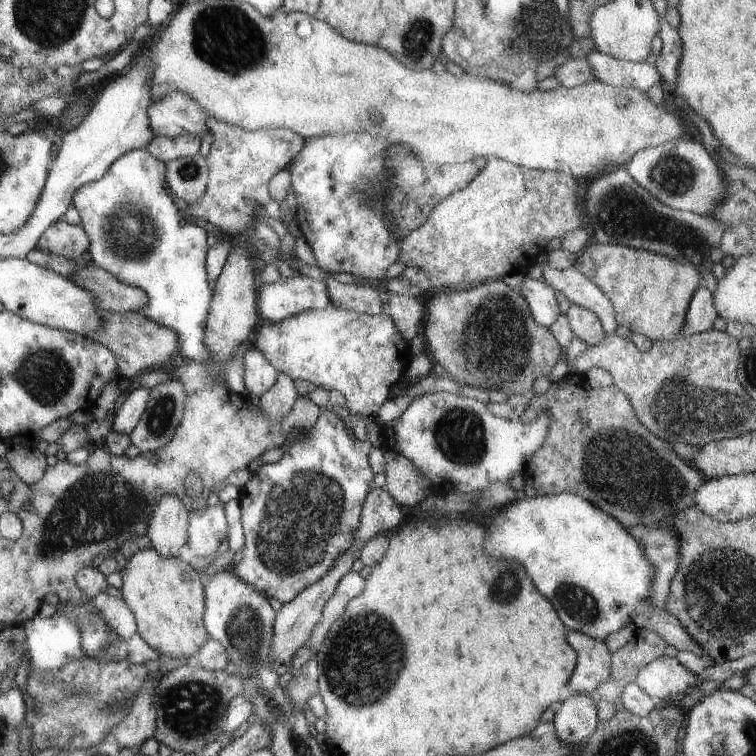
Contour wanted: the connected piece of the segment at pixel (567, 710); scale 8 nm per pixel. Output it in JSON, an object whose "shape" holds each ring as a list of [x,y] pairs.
{"shape":[[[573,693],[553,707],[555,736],[565,744],[581,744],[597,726],[597,702],[590,694]]]}

